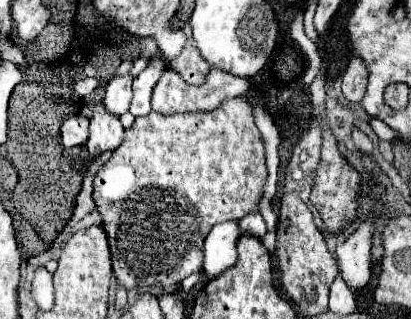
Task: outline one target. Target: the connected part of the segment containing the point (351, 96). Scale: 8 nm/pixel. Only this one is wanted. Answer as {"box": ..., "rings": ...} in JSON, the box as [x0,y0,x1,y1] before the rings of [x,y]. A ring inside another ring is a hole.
{"box":[342,58,366,104],"rings":[[[352,58],[348,62],[348,68],[342,76],[342,94],[350,104],[358,104],[364,94],[366,94],[366,68],[362,66],[362,62],[358,62],[358,58]]]}

